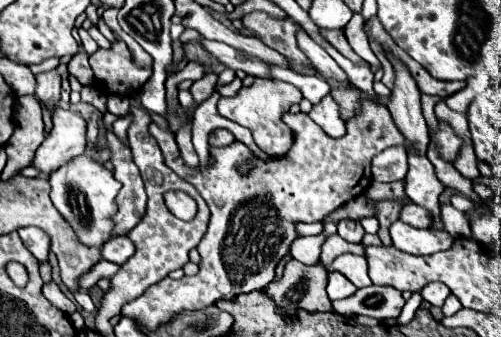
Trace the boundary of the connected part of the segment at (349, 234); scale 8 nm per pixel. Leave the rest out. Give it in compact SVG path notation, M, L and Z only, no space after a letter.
M342 219L338 223L338 235L342 239L346 239L348 243L360 243L362 237L364 237L364 229L358 221L352 221L352 219Z

